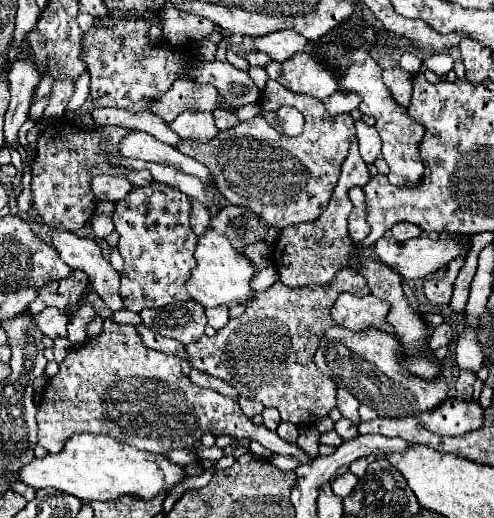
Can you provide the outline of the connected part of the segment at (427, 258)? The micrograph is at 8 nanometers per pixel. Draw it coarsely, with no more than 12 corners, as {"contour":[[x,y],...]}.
{"contour":[[421,235],[381,237],[375,257],[405,281],[423,279],[469,251]]}

